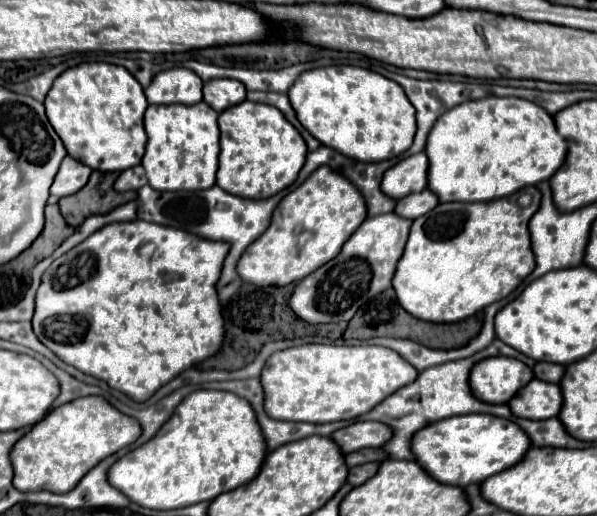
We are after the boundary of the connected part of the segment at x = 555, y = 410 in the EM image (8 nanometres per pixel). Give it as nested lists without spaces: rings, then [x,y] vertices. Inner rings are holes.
[[[535,378],[509,400],[509,406],[513,414],[519,418],[529,418],[529,420],[553,418],[559,414],[563,406],[561,386]]]

